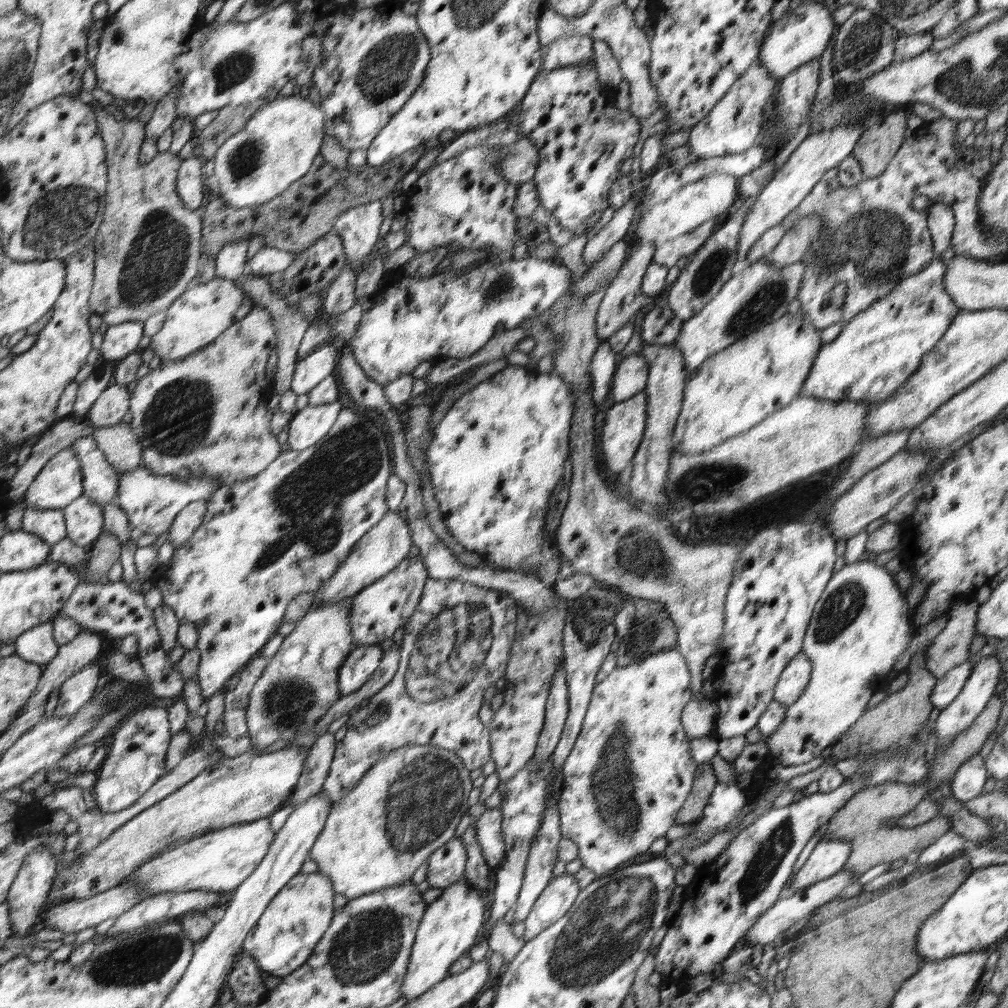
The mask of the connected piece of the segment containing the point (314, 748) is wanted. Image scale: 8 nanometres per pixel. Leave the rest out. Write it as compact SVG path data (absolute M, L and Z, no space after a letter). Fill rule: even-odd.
M329 733L319 735L315 743L307 750L307 760L303 764L303 774L299 778L298 786L291 795L291 802L295 807L305 800L320 793L322 784L328 776L334 754L334 736Z

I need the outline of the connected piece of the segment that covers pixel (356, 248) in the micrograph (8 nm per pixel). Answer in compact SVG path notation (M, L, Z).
M381 199L352 208L340 213L340 218L334 222L333 232L342 240L348 266L356 270L381 245L379 231L385 220L382 215L383 202Z

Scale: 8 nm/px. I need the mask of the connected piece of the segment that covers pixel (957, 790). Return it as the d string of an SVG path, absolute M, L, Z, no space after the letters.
M979 754L971 756L960 766L958 774L952 778L949 787L956 800L972 800L980 794L986 784L986 769Z

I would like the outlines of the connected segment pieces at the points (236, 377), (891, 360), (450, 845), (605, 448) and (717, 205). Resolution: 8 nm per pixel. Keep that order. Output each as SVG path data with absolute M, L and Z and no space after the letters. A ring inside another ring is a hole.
M254 307L242 322L237 322L201 351L188 358L162 363L139 380L131 400L135 416L131 425L140 435L144 446L143 462L151 471L178 477L178 472L189 468L194 475L213 476L225 487L262 474L274 458L278 458L281 453L278 438L271 433L270 424L262 422L266 420L266 412L256 410L266 384L266 358L278 343L271 314L268 309Z
M932 258L932 262L924 270L899 282L894 291L888 293L884 299L876 301L872 307L859 312L851 322L843 325L838 337L819 351L800 395L827 401L864 400L877 403L898 391L918 370L923 356L933 349L946 332L951 319L961 311L959 306L951 301L943 284L946 272L947 266L941 258Z
M457 838L449 840L436 850L428 859L426 888L442 888L464 878L467 861L466 847Z
M645 391L639 392L631 399L615 403L609 407L604 418L602 428L602 447L600 454L603 456L605 470L618 476L624 467L634 458L635 452L643 442L647 426L647 396Z
M714 173L696 183L681 187L668 197L668 201L638 213L640 221L634 234L629 236L636 241L652 241L656 247L671 242L681 235L695 231L700 225L716 219L717 216L727 214L727 208L734 203L737 194L738 178L736 176L728 173Z

